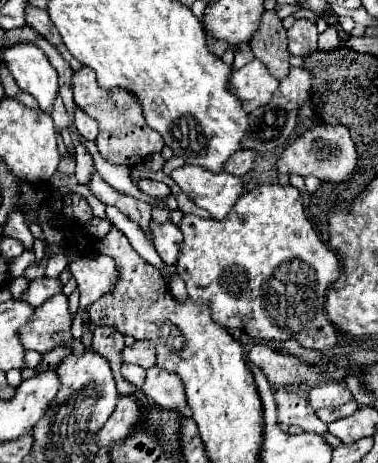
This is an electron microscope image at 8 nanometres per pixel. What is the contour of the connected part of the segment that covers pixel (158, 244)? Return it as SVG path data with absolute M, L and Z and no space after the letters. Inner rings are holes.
M170 220L164 224L152 222L152 232L154 232L154 248L160 254L160 258L166 264L174 264L178 260L178 252L182 248L182 244L184 244L180 228L174 226Z

